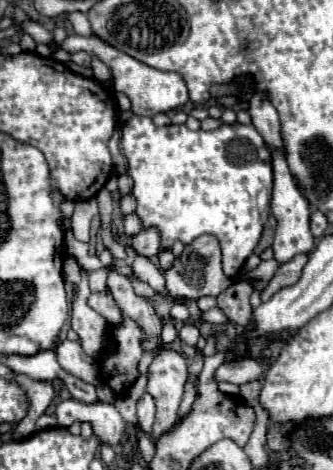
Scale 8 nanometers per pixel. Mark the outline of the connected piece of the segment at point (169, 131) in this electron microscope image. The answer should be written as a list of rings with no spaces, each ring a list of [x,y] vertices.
[[[133,115],[123,125],[123,137],[119,143],[121,153],[127,157],[127,173],[133,179],[131,195],[137,201],[135,215],[141,219],[143,229],[155,227],[161,235],[161,249],[171,249],[175,241],[185,245],[193,243],[201,235],[213,235],[219,241],[223,255],[223,271],[229,279],[235,279],[247,257],[253,253],[261,239],[263,225],[271,213],[273,191],[273,167],[271,151],[259,131],[253,125],[221,125],[213,131],[191,131],[187,125],[157,127],[149,117]]]

